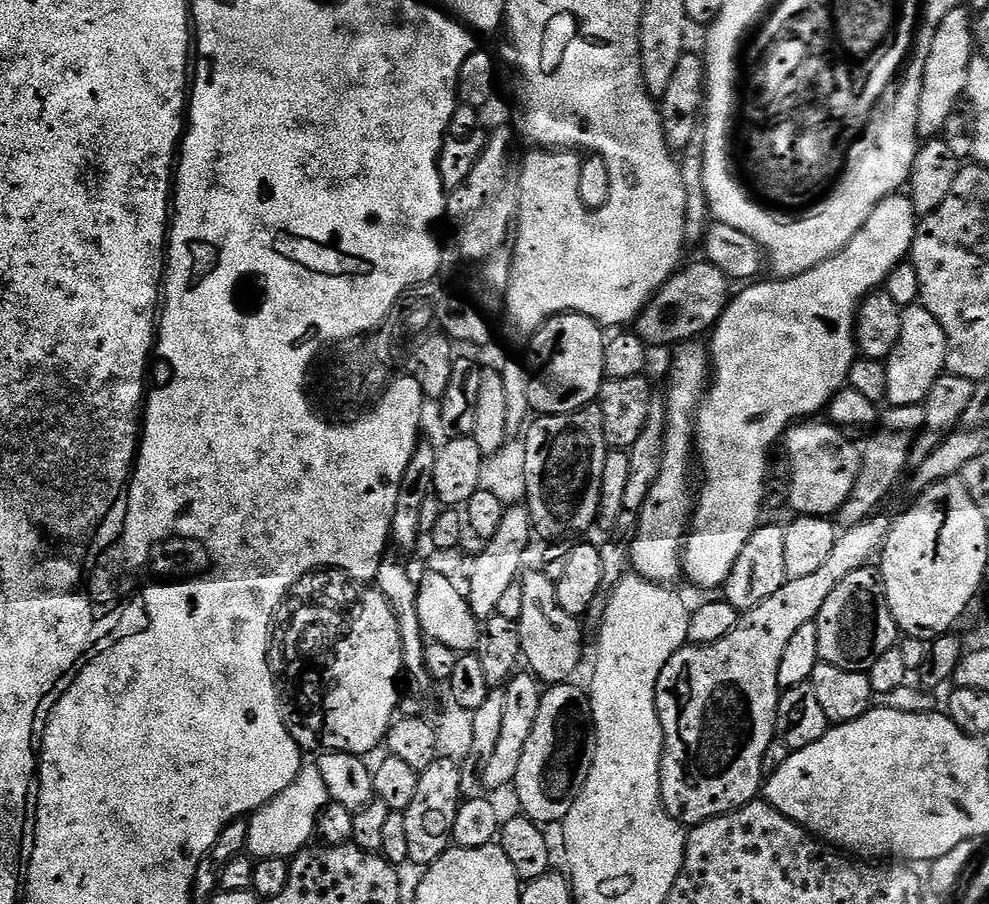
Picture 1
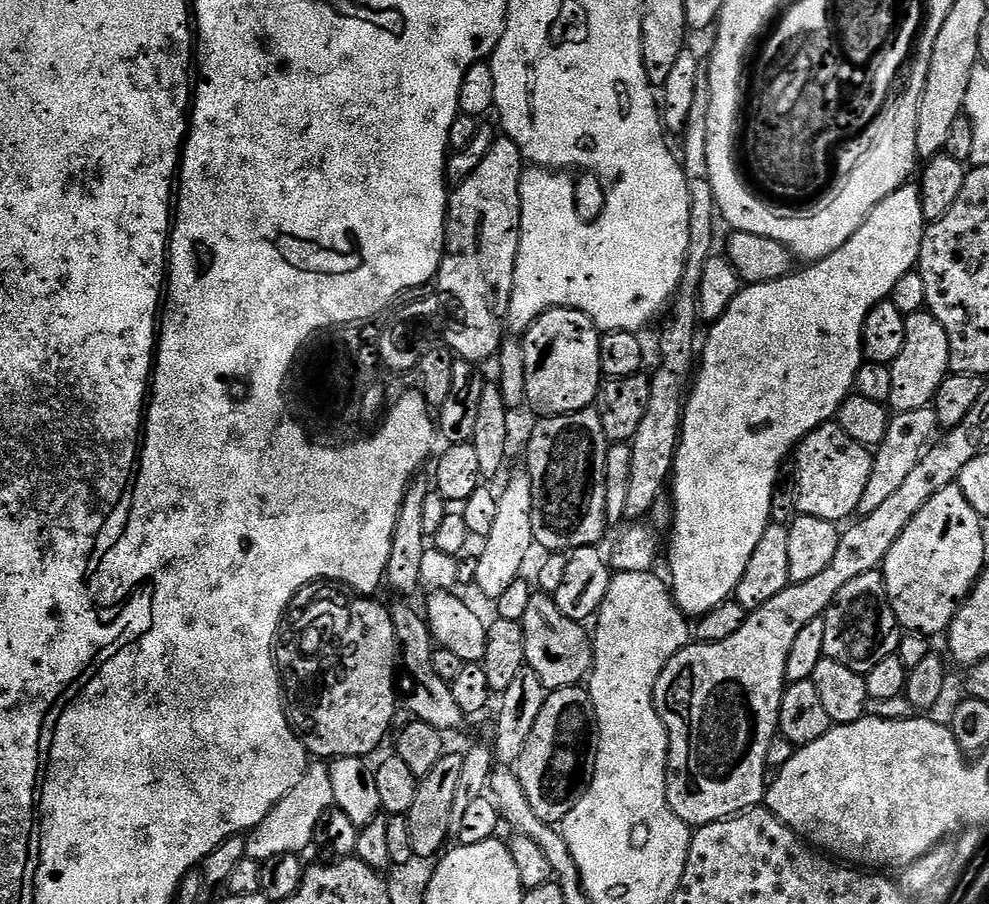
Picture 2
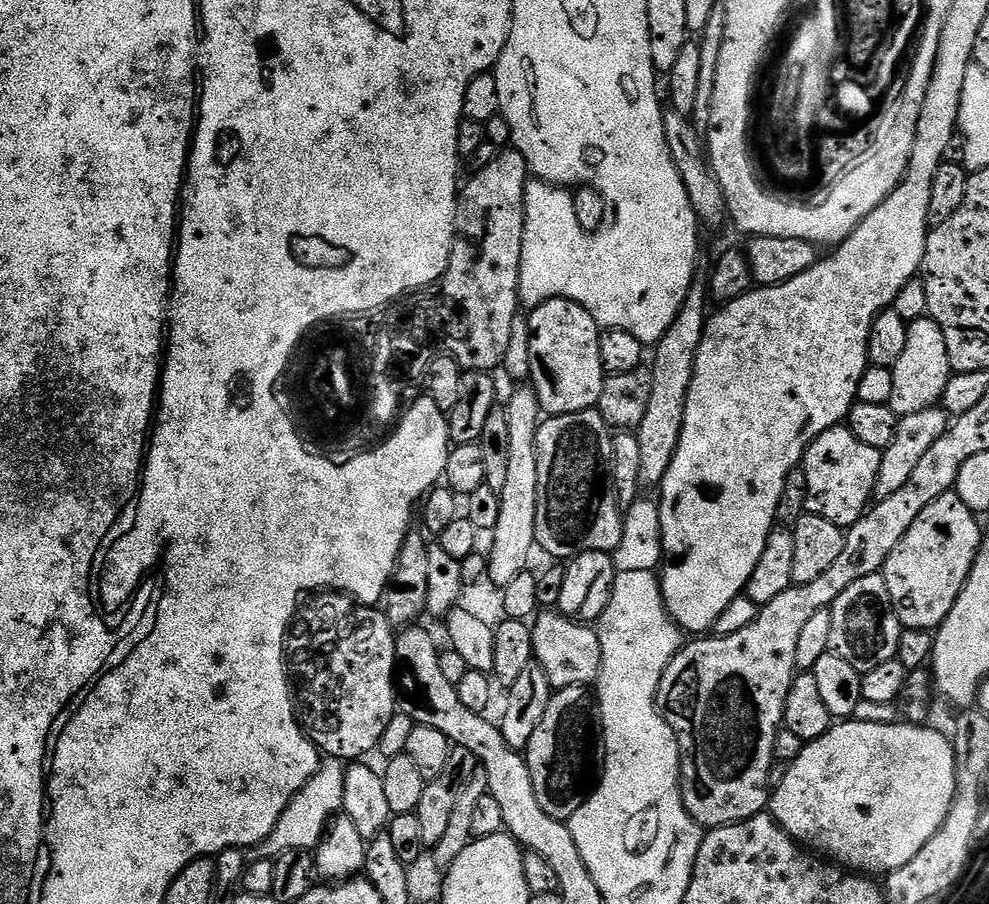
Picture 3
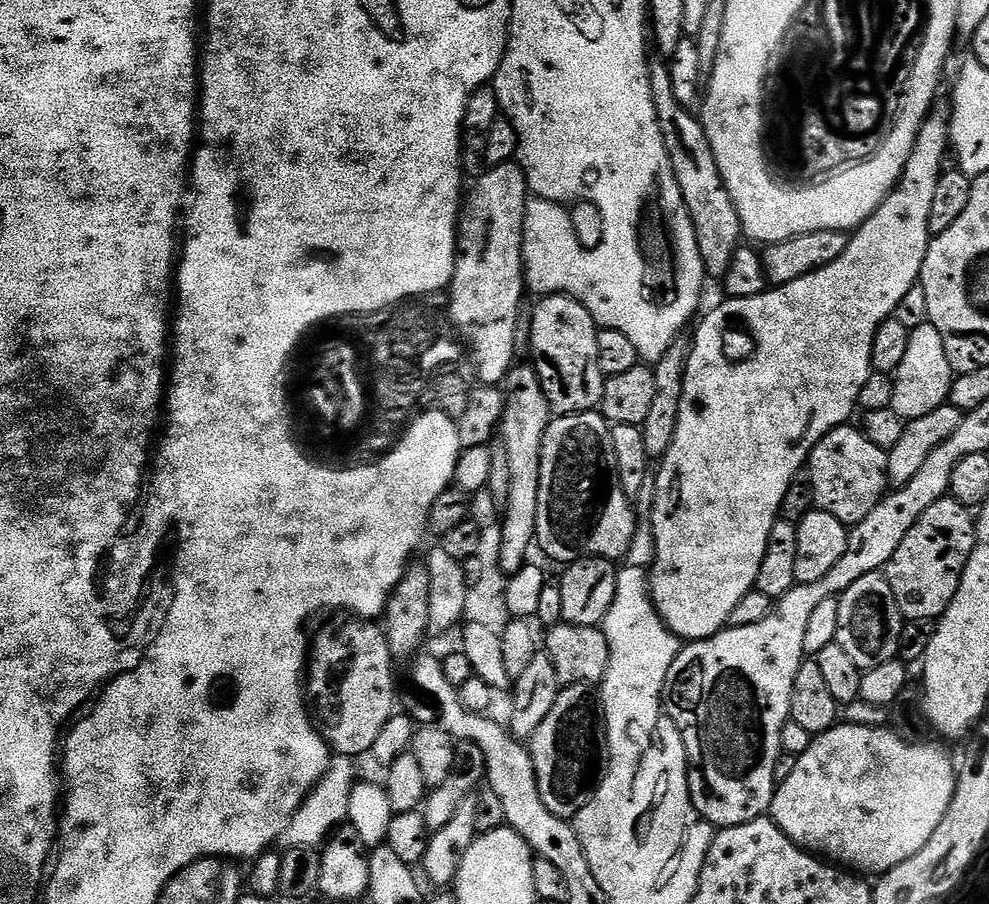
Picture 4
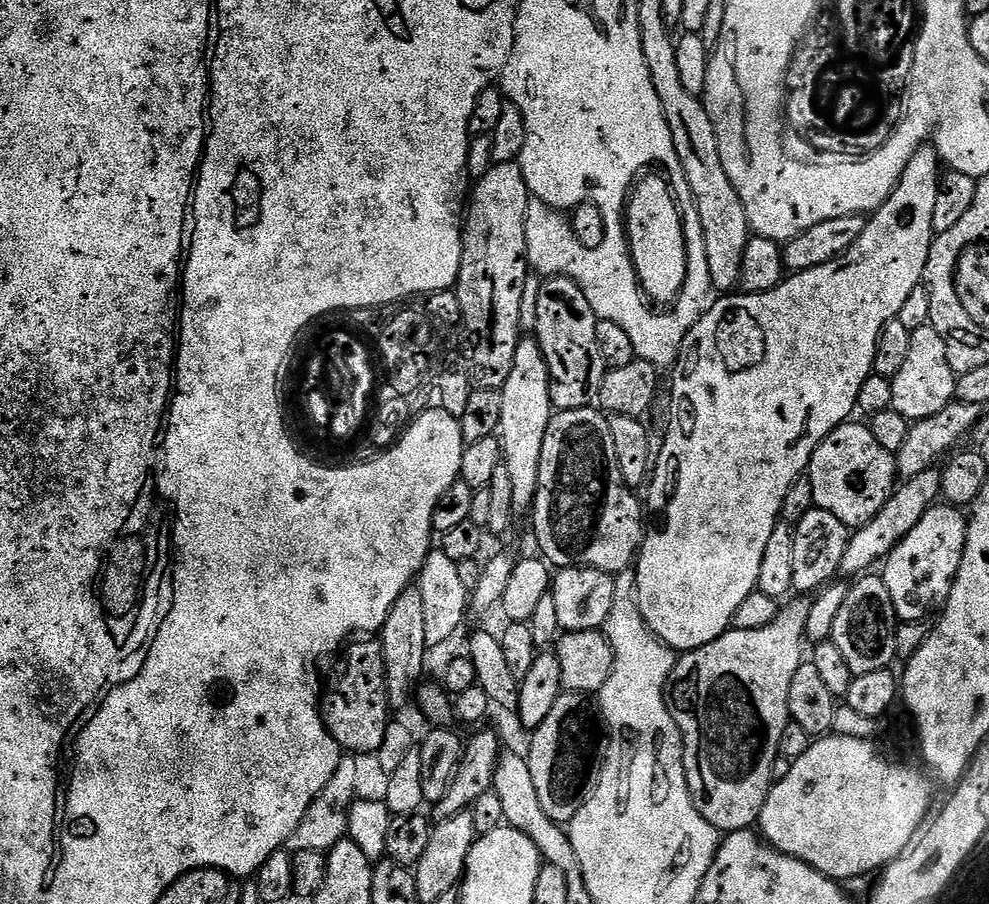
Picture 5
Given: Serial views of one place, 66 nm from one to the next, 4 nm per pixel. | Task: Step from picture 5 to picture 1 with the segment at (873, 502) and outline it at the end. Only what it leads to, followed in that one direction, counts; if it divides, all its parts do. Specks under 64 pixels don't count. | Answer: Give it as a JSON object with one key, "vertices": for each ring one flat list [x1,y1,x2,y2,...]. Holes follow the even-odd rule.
{"vertices":[[812,418,807,422,797,422,788,429,782,444,786,449,786,455,792,470,792,482,790,484,790,498,788,508,793,513,802,516,823,516,832,518,839,513,840,508,850,498,854,486,860,477,862,467,862,452,851,435,845,434,831,422,825,422,820,418]]}

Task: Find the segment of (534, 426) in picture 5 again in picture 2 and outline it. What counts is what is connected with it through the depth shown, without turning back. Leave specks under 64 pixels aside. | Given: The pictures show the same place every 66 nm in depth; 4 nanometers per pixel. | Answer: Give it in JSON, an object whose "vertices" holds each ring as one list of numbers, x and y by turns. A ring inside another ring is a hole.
{"vertices":[[520,470,517,476,508,480,504,489,499,489,496,497,498,502,498,514,494,518,494,526,487,536,488,541,479,549,478,574,475,587,480,587,480,592,489,602,500,599,502,594,515,580,521,579,524,563,528,560,528,551,534,548,536,535,534,534,534,490,532,489,532,478,527,471]]}

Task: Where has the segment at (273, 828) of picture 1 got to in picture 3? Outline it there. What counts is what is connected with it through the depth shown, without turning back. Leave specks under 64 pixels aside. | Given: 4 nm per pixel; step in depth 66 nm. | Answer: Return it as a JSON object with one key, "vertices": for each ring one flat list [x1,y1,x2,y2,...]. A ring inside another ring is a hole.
{"vertices":[[324,758,320,761,320,769,302,786,302,790,286,806,282,818,274,826,274,830,267,836,262,845,263,855,275,858,290,850,312,850,319,844,329,820,337,815,344,807,344,790,346,774,345,761]]}

